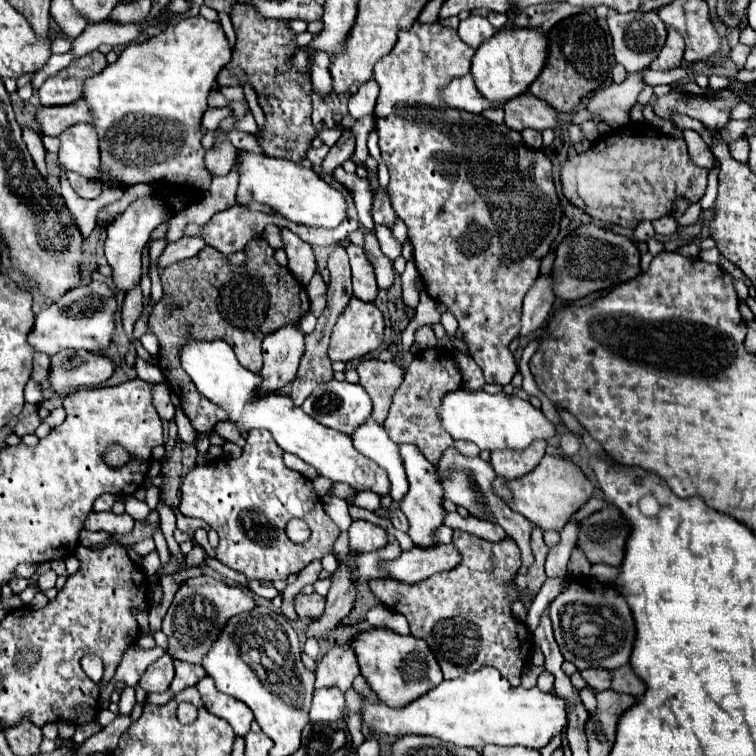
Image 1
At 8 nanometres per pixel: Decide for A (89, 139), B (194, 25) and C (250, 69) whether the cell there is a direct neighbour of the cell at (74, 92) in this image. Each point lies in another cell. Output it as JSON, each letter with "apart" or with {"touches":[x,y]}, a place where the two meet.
{"A":"apart","B":{"touches":[91,76]},"C":"apart"}

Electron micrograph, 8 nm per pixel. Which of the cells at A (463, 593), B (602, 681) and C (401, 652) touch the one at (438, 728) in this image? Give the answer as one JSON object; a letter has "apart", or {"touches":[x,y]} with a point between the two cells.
{"A":{"touches":[484,666]},"B":"apart","C":{"touches":[410,700]}}

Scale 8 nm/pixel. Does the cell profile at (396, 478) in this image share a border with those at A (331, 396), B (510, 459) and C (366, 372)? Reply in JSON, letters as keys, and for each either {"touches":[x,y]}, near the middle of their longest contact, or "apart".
{"A":{"touches":[360,424]},"B":"apart","C":{"touches":[376,420]}}

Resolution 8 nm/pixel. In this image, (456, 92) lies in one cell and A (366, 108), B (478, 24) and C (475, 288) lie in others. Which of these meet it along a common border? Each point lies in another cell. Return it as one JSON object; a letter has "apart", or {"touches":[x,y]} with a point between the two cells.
{"A":"apart","B":"apart","C":{"touches":[450,106]}}

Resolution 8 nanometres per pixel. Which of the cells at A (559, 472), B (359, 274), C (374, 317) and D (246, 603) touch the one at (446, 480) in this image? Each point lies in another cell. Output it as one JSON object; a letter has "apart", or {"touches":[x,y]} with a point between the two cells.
{"A":{"touches":[520,515]},"B":"apart","C":"apart","D":"apart"}

